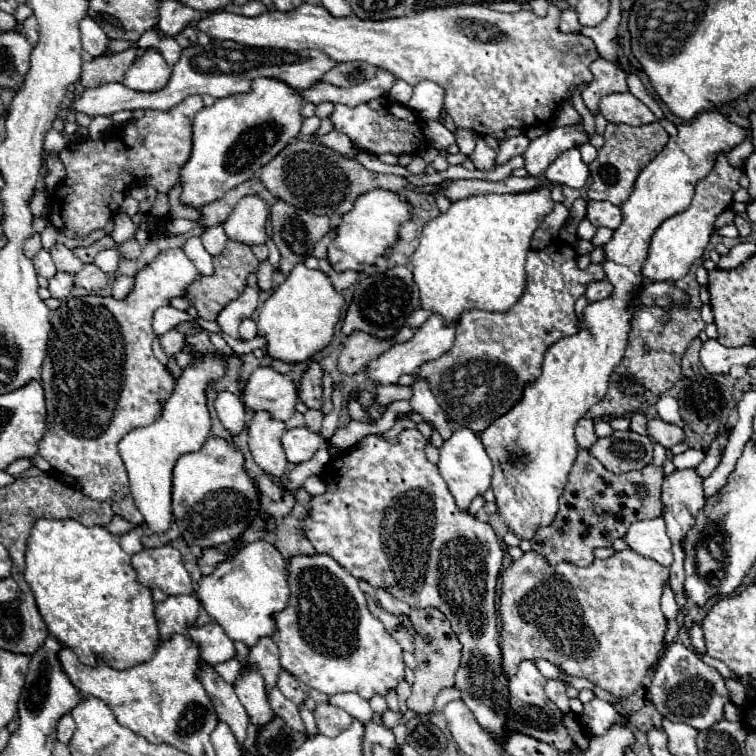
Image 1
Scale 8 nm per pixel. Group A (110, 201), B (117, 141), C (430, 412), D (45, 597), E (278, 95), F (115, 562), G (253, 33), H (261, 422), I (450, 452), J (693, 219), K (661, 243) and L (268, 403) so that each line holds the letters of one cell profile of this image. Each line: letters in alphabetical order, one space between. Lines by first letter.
A B
C
D F
E
G
H
I
J K
L

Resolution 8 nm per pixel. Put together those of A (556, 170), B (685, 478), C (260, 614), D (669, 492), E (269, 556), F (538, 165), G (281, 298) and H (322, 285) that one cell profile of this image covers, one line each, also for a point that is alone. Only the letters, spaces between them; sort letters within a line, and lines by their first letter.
A
B D
C E
F
G H

